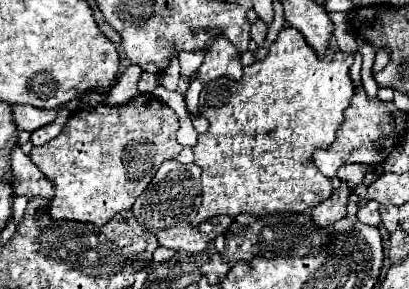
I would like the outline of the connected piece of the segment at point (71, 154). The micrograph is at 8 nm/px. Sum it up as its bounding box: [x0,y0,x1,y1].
[29,95,183,223]

